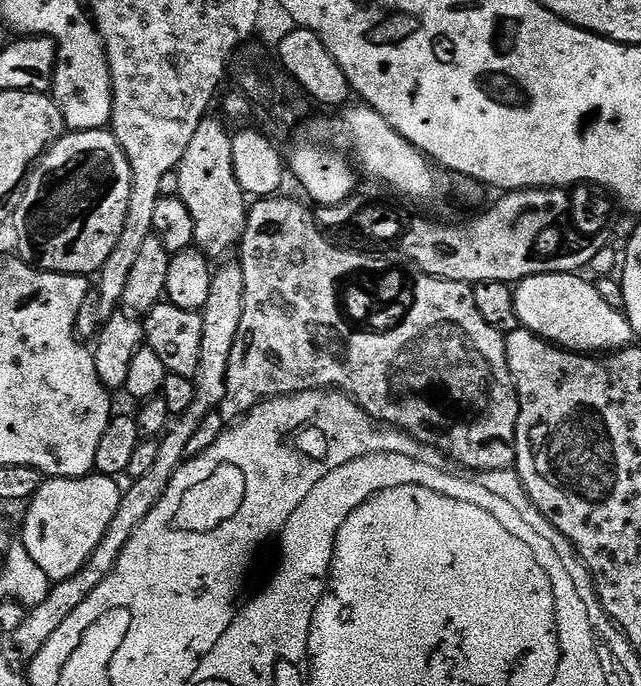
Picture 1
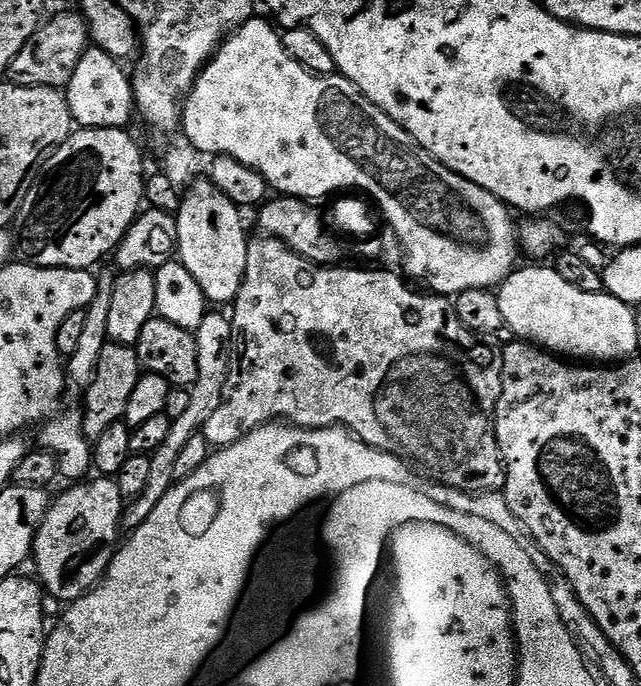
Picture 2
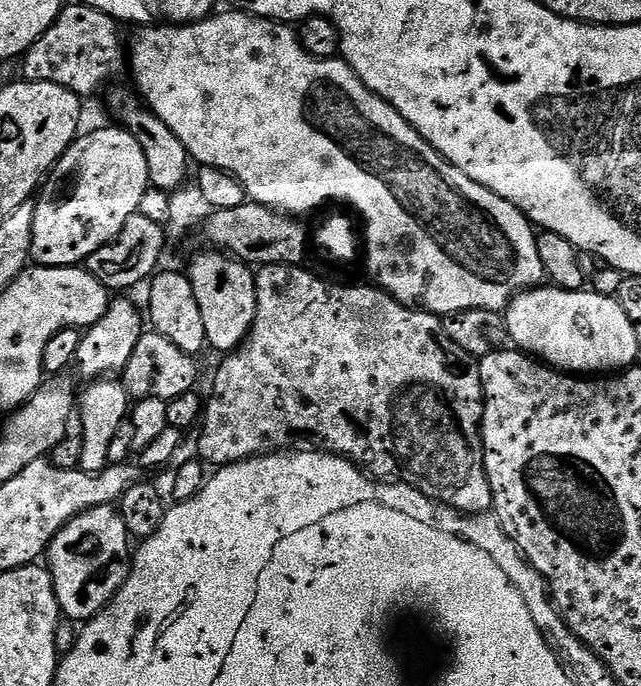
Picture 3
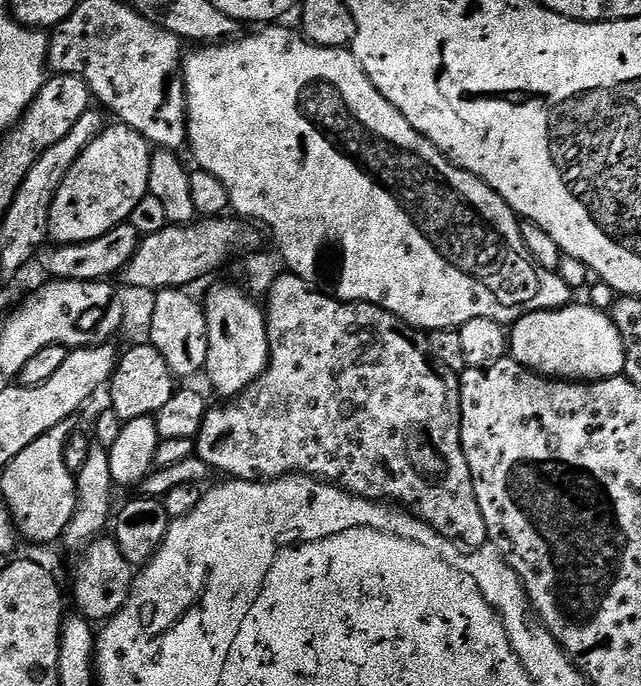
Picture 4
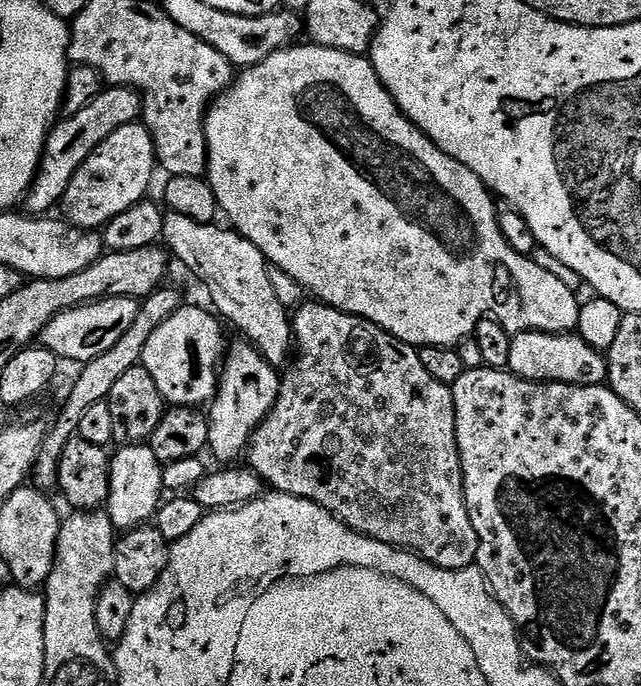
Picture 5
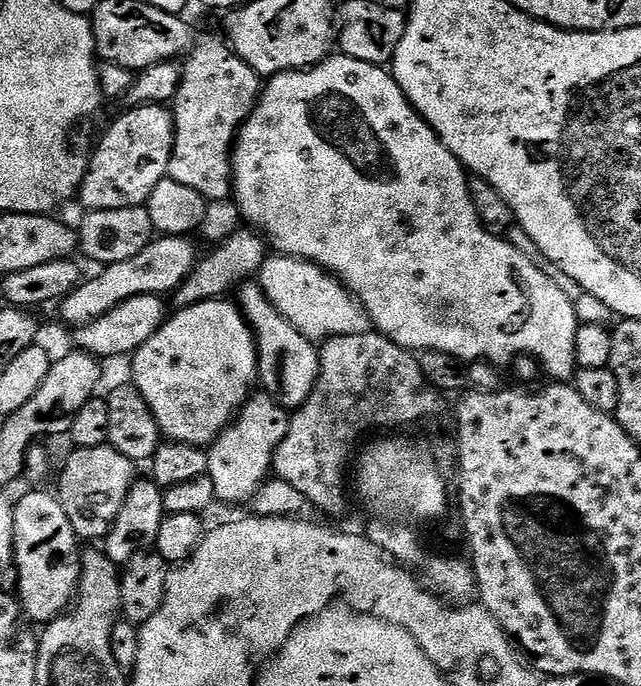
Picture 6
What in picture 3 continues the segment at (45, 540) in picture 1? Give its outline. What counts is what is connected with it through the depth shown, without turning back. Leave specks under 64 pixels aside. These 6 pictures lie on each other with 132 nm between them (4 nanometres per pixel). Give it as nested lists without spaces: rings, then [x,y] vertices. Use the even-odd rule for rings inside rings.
[[[115,507],[91,508],[81,516],[76,516],[65,524],[63,530],[52,539],[46,553],[46,567],[52,575],[52,585],[56,591],[56,600],[60,604],[61,613],[72,620],[87,622],[100,613],[109,604],[120,587],[126,582],[130,567],[130,537],[126,530],[124,517]]]

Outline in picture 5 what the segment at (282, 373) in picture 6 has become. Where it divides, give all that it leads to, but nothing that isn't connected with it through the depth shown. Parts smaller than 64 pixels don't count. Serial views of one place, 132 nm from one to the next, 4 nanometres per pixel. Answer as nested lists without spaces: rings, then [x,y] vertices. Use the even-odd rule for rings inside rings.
[[[168,212],[162,226],[162,244],[175,263],[177,260],[182,267],[189,268],[208,287],[208,296],[212,299],[213,304],[211,307],[225,321],[228,319],[240,331],[239,335],[262,353],[266,362],[277,366],[287,365],[294,352],[292,316],[289,309],[282,302],[278,302],[278,294],[274,294],[274,282],[270,282],[268,273],[269,262],[262,254],[262,250],[258,250],[258,246],[254,246],[254,242],[250,242],[231,227],[220,227],[219,223],[203,224],[194,222],[194,218],[186,218],[186,214]]]

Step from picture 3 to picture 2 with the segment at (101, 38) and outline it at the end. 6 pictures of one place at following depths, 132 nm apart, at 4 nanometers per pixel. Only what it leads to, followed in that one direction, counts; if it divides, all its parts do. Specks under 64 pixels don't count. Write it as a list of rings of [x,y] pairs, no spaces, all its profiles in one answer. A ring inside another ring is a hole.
[[[75,11],[64,12],[52,21],[41,23],[35,34],[18,50],[14,62],[10,62],[7,79],[18,86],[27,88],[67,89],[70,78],[74,78],[74,70],[78,70],[78,62],[90,47],[88,24],[83,16]]]

